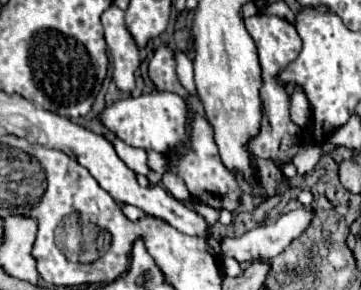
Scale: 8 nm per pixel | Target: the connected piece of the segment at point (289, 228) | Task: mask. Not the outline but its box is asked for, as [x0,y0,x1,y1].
[221,207,315,263]

